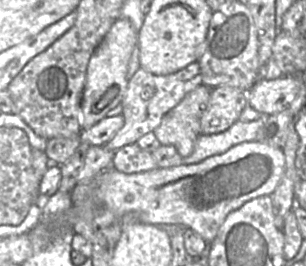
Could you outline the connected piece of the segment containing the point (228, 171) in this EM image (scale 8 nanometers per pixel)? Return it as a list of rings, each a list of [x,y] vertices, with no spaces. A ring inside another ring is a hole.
[[[255,140],[197,164],[133,174],[109,167],[98,176],[98,187],[102,206],[118,220],[134,218],[146,224],[179,225],[194,230],[209,245],[230,212],[252,199],[273,194],[284,170],[282,149]]]

